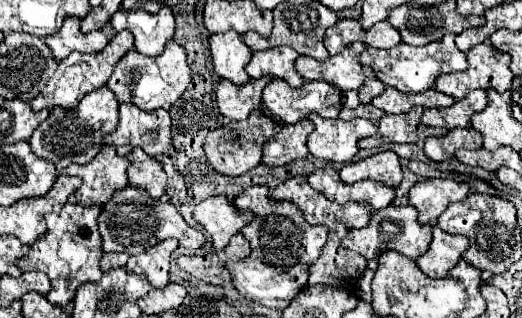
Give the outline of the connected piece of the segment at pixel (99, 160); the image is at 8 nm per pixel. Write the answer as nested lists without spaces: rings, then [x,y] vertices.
[[[103,145],[103,149],[95,155],[93,161],[89,161],[87,165],[69,165],[65,171],[67,175],[77,175],[83,179],[83,185],[77,189],[75,197],[81,205],[89,207],[89,205],[105,205],[115,191],[127,187],[127,165],[129,165],[127,157],[119,157],[115,153],[115,147]]]

